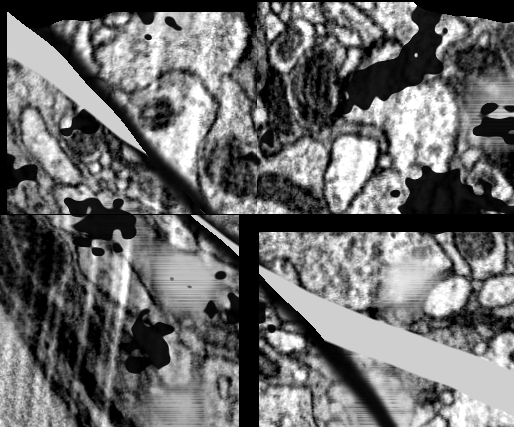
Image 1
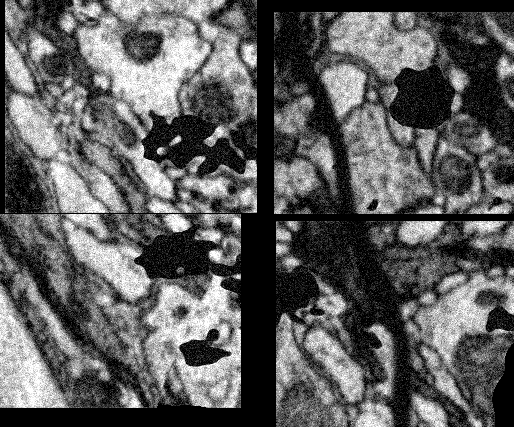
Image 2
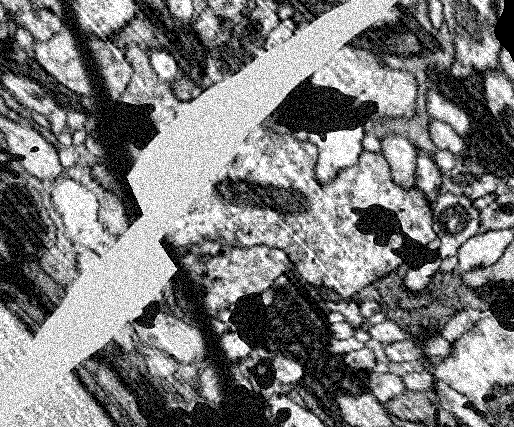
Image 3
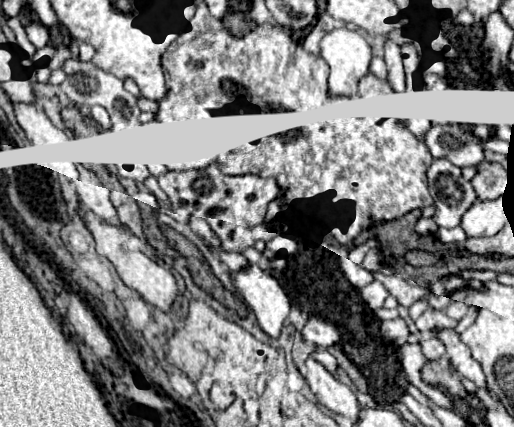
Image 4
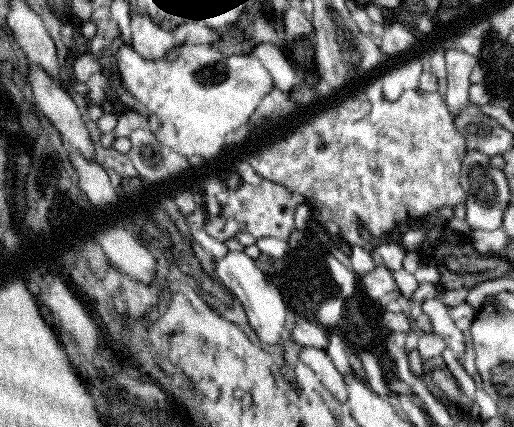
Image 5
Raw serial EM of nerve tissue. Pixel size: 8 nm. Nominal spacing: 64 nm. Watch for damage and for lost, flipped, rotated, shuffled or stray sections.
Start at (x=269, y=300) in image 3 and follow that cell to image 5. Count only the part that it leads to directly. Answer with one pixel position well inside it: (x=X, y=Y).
(x=273, y=248)

